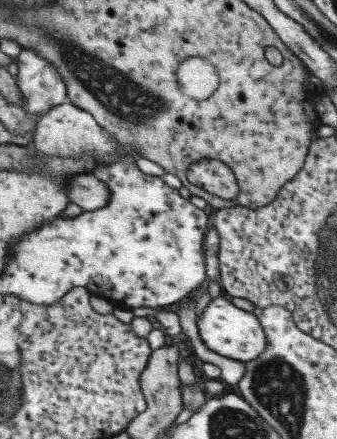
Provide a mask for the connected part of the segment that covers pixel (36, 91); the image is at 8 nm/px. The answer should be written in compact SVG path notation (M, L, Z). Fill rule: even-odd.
M23 49L18 58L18 87L22 89L24 108L43 117L55 106L68 102L68 87L56 65L37 51Z

